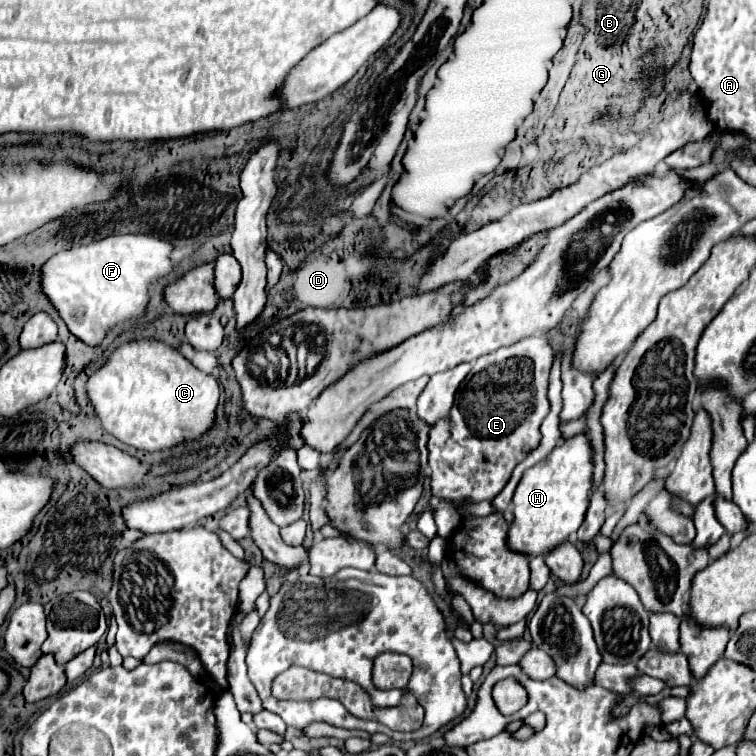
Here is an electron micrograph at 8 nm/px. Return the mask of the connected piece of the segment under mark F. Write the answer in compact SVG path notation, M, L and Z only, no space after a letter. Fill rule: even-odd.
M118 234L104 240L90 242L86 246L76 246L52 256L42 272L44 272L44 294L58 308L62 320L70 328L70 332L80 338L84 344L98 348L108 332L122 324L126 318L140 318L146 314L150 302L150 286L154 280L168 276L174 270L174 262L170 260L174 246L170 242L158 240L148 234Z

